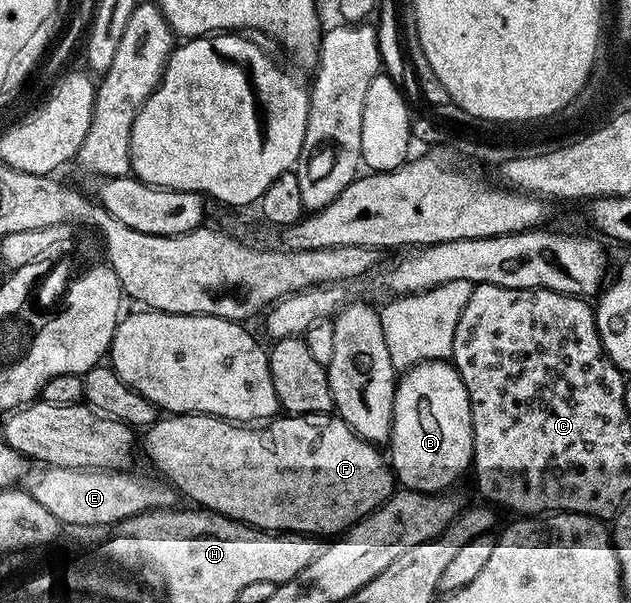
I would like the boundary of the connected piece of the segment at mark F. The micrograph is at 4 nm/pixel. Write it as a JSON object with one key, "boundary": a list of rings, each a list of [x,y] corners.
{"boundary":[[[333,412],[303,414],[302,416],[281,414],[260,426],[246,426],[241,422],[221,420],[217,416],[169,414],[164,418],[158,418],[156,422],[144,429],[143,436],[145,436],[145,452],[149,455],[150,462],[162,472],[158,473],[178,493],[184,494],[186,492],[197,503],[194,505],[211,512],[218,512],[221,516],[230,516],[232,520],[239,520],[243,524],[268,530],[274,534],[321,534],[317,532],[337,531],[339,531],[337,533],[340,533],[356,524],[364,516],[369,515],[370,512],[374,512],[395,491],[395,473],[390,461],[383,455],[382,449],[378,445],[370,444],[359,434],[355,434],[355,430],[351,430],[351,426],[347,426],[347,422]]]}

